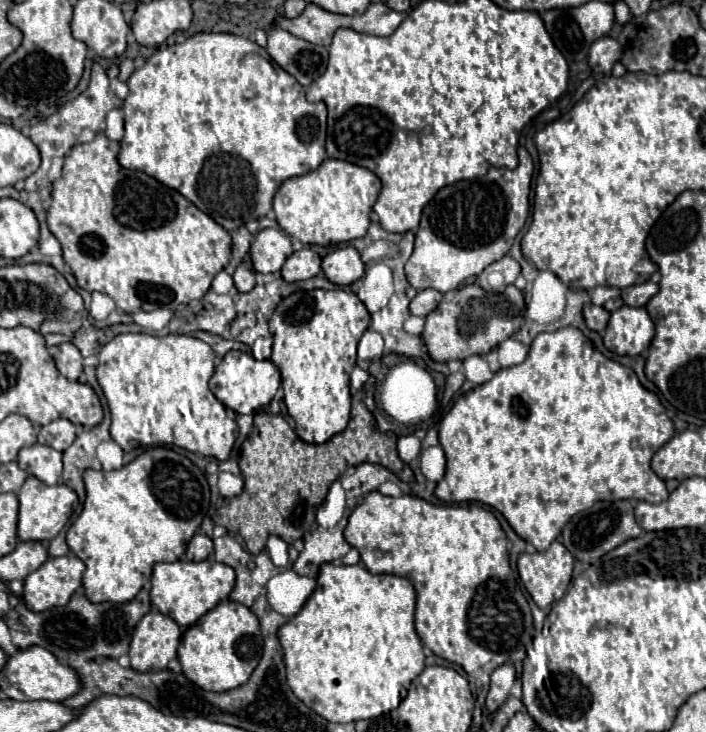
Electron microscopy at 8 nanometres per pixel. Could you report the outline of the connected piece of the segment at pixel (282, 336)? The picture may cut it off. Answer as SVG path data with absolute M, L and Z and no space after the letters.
M304 290L286 296L268 320L274 338L271 361L280 368L284 402L288 414L296 422L296 434L308 444L324 444L334 434L342 432L350 418L350 372L356 366L356 346L362 332L370 326L370 314L354 292L334 290Z

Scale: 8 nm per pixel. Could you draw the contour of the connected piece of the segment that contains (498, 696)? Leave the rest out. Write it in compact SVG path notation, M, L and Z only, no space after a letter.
M506 662L492 672L492 684L490 684L490 692L486 696L488 712L496 712L504 704L514 680L516 680L516 670L514 670L512 662Z

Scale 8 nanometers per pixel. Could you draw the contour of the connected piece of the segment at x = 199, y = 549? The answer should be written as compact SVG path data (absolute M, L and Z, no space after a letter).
M198 532L190 544L188 544L188 550L186 550L186 558L188 560L194 560L194 562L200 562L200 560L206 560L214 554L214 544L212 544L212 538L208 538L204 532Z

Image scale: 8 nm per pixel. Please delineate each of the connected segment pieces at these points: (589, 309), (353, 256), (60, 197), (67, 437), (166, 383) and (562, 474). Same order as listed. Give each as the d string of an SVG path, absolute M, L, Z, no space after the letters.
M586 304L584 306L584 318L590 330L596 330L598 334L604 332L608 320L610 320L610 312L604 306L594 306L594 304Z
M344 246L330 252L322 260L322 270L326 278L336 286L348 286L364 276L366 264L362 262L360 252L354 246Z
M98 132L92 142L76 144L70 150L60 180L52 184L52 204L48 210L50 232L60 240L64 260L70 264L80 288L108 294L116 302L116 308L126 314L158 308L174 312L178 304L202 298L214 276L226 268L232 244L230 232L198 210L180 192L144 172L122 168L116 160L118 150L120 144L108 140L102 132Z
M54 420L38 432L38 444L64 452L76 440L76 426L70 420Z
M144 332L118 334L100 350L98 358L100 364L96 368L96 376L112 414L110 434L124 452L174 444L190 452L200 452L208 458L216 460L230 458L236 440L234 430L238 430L238 426L232 418L228 418L226 406L218 402L208 388L208 380L214 374L216 354L206 342L186 334L168 334L168 336L152 336Z
M566 326L566 328L560 328L556 332L538 334L534 338L532 346L530 346L528 358L522 364L510 366L510 368L502 368L502 370L498 370L494 374L494 378L490 382L486 382L482 386L476 386L470 392L462 394L454 402L452 410L441 420L438 432L439 443L444 448L448 466L446 466L446 476L436 486L436 496L442 502L466 502L466 500L470 500L470 502L482 502L482 504L488 504L488 506L496 508L498 512L504 514L504 518L510 522L514 532L520 538L524 538L526 542L530 542L538 552L544 552L552 544L552 540L556 540L556 536L562 532L564 524L574 514L590 508L594 502L600 502L600 500L630 500L630 498L634 498L634 500L644 500L644 502L650 502L650 504L658 504L658 502L664 502L668 498L668 490L666 490L664 480L658 478L654 474L654 470L650 468L652 454L674 436L674 424L666 416L664 406L660 404L660 398L640 384L640 380L638 380L638 376L636 376L636 372L632 368L620 366L618 362L606 358L574 326Z

